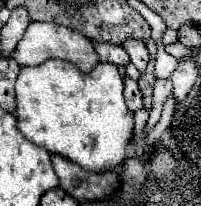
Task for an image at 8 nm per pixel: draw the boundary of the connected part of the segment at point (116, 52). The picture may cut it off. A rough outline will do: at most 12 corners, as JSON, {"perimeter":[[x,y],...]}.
{"perimeter":[[96,43],[100,61],[128,65],[124,47]]}

